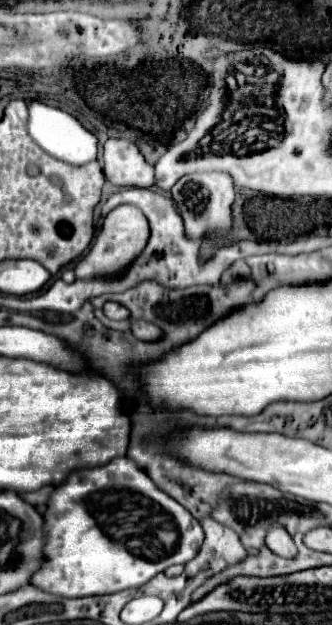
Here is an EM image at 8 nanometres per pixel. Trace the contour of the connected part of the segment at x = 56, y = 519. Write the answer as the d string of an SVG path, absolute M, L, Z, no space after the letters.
M116 457L100 467L70 471L70 475L52 491L46 503L42 525L42 561L40 569L34 571L30 577L30 585L42 589L44 593L60 597L106 595L124 589L136 589L170 565L188 563L190 559L194 559L204 539L198 519L194 519L182 505L178 505L174 499L170 499L170 495L158 489L146 475L142 475L142 483L134 483L134 489L128 491L124 481L132 479L138 471L140 469L130 457Z

